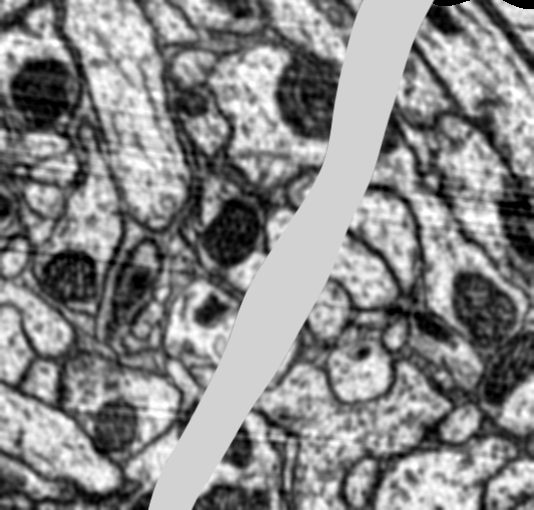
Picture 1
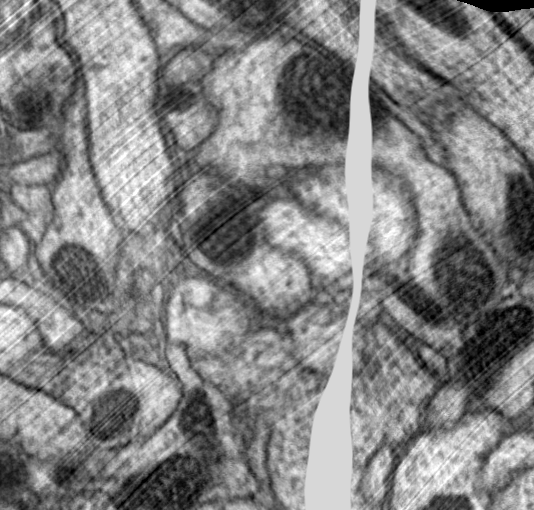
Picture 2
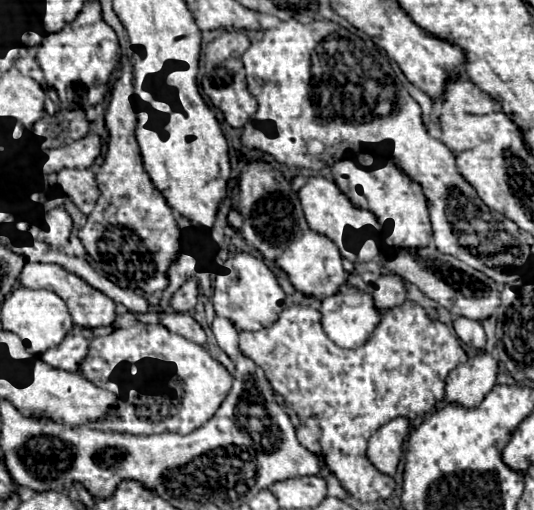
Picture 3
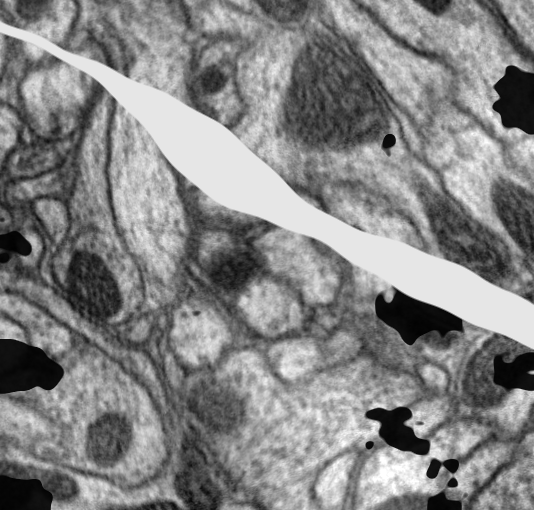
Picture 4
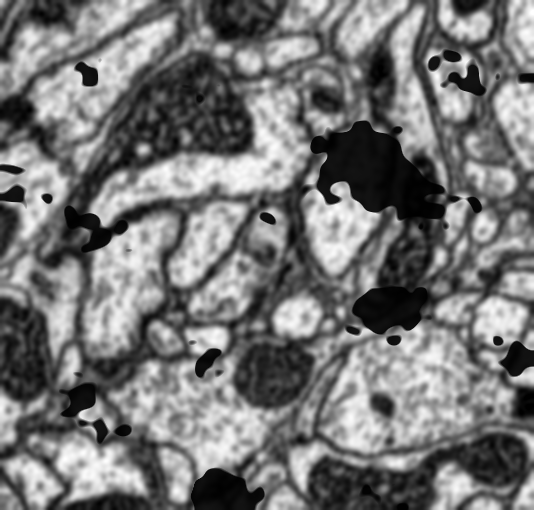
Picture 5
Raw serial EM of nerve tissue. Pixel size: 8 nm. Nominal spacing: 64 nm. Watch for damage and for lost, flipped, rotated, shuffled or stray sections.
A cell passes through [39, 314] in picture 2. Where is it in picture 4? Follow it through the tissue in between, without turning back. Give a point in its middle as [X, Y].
[46, 337]

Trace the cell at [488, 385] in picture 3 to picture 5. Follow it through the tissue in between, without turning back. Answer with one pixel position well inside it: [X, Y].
[89, 413]

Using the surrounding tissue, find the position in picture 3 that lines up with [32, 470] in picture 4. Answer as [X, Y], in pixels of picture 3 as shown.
[79, 440]

